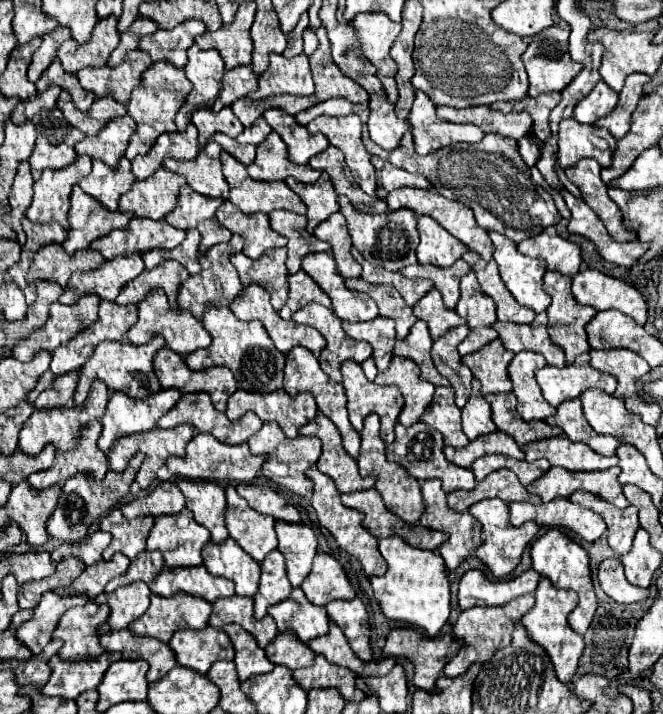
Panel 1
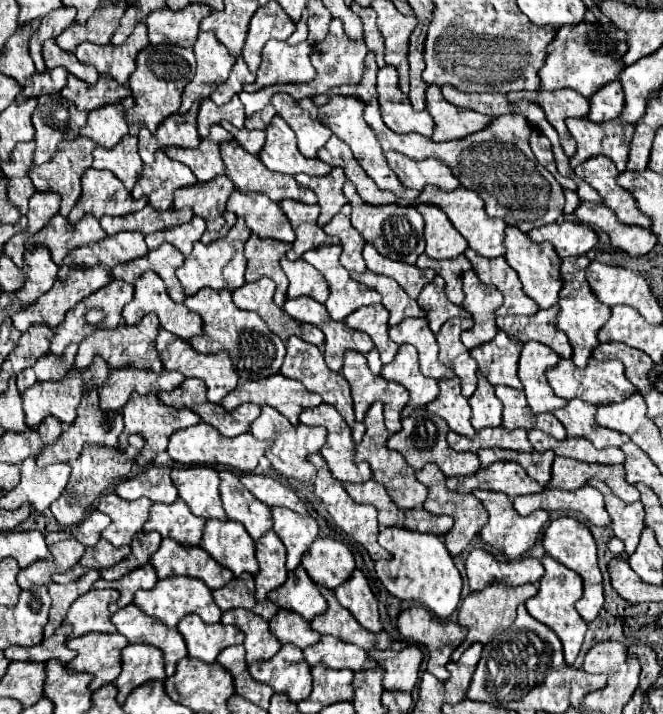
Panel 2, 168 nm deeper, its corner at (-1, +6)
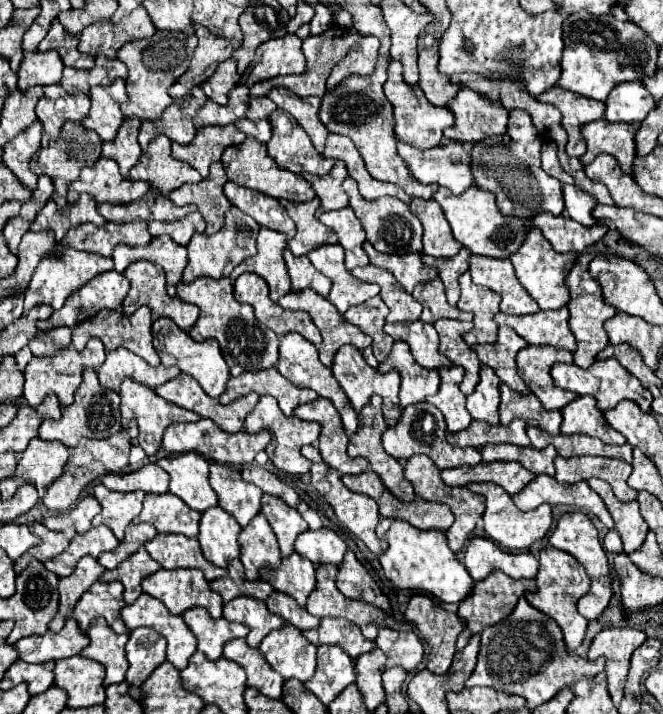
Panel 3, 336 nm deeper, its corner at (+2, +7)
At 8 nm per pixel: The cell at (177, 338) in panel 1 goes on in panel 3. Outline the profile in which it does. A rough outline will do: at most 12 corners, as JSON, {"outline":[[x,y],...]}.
{"outline":[[132,262],[124,270],[130,292],[122,312],[146,304],[154,318],[168,316],[182,330],[198,308],[168,296],[158,264]]}

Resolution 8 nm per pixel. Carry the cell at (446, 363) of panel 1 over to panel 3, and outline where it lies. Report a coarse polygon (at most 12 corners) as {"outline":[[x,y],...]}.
{"outline":[[438,320],[440,352],[464,366],[462,392],[472,394],[480,380],[480,360],[462,340],[460,320]]}

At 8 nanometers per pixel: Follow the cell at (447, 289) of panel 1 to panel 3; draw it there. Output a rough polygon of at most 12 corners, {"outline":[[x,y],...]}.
{"outline":[[462,248],[454,258],[424,256],[446,286],[448,304],[460,298],[458,278],[468,270],[470,250]]}

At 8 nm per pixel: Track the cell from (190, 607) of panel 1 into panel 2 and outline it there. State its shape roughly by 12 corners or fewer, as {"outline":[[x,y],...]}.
{"outline":[[161,579],[133,605],[175,629],[185,615],[219,623],[203,581]]}

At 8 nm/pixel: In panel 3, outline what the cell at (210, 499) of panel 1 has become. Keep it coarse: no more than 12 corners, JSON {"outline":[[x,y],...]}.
{"outline":[[194,452],[156,462],[192,510],[216,506],[208,460]]}

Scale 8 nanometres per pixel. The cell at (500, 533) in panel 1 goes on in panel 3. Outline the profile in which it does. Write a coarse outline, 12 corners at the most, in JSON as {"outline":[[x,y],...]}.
{"outline":[[490,482],[468,484],[484,494],[484,530],[508,550],[524,550],[552,526],[552,508],[522,512]]}

